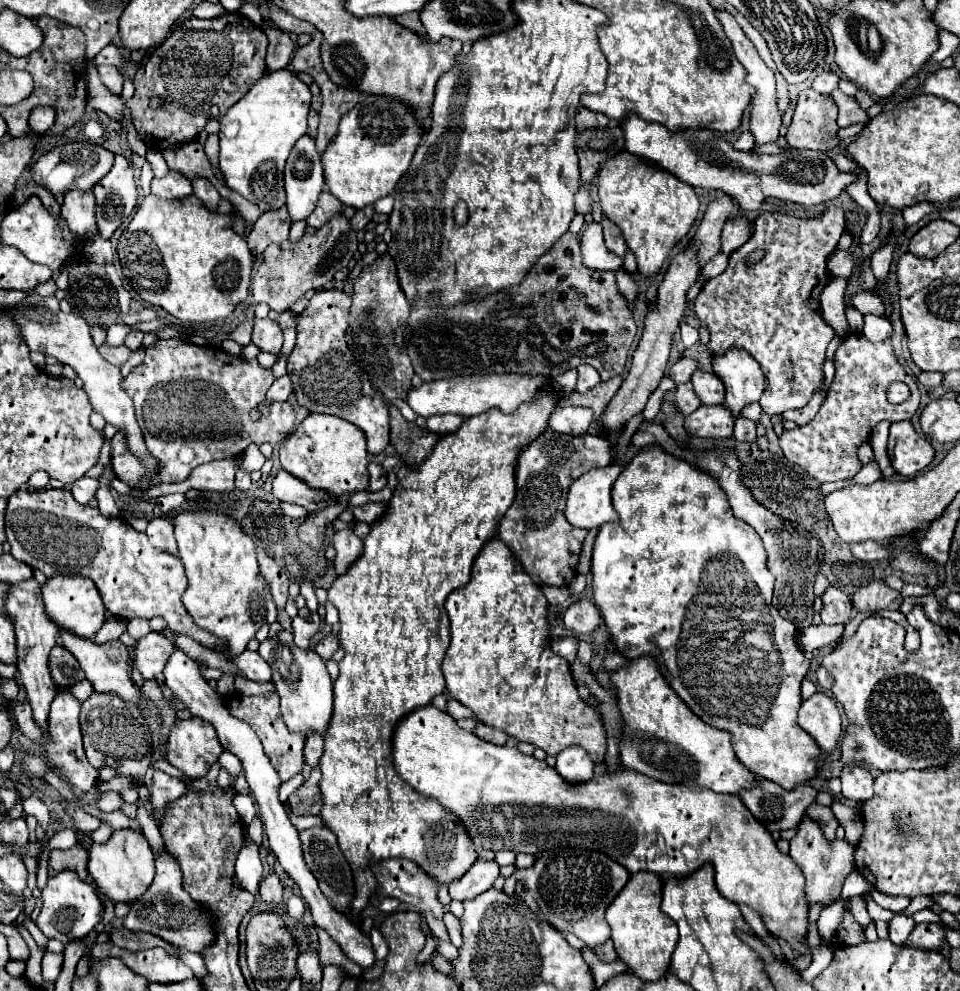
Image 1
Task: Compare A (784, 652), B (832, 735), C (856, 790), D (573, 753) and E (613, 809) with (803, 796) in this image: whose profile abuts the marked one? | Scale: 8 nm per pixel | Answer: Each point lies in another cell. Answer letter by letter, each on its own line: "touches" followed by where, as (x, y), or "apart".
A: touches (778, 783)
B: apart
C: apart
D: apart
E: touches (753, 814)

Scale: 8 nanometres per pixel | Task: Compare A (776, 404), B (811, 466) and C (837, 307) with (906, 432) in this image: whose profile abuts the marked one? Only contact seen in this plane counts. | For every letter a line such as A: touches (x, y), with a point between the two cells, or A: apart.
A: apart
B: touches (900, 421)
C: apart

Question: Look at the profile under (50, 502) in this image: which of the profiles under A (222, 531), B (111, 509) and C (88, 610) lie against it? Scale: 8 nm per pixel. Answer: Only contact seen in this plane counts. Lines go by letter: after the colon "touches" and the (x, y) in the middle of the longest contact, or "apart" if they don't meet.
A: touches (187, 610)
B: touches (106, 515)
C: touches (89, 579)

